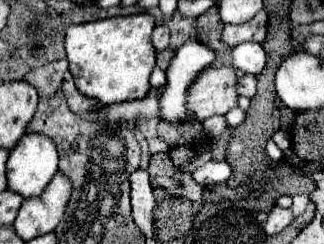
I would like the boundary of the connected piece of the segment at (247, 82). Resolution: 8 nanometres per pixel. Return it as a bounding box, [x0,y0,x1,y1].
[238,75,256,99]

